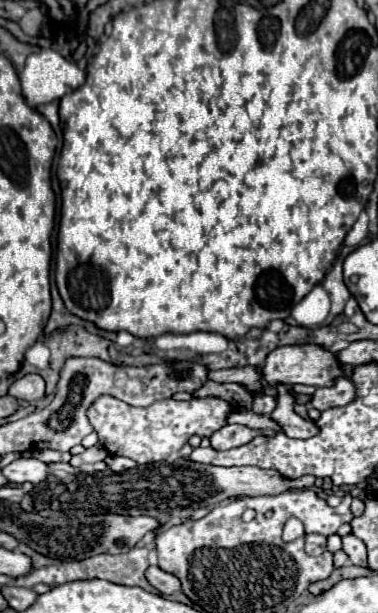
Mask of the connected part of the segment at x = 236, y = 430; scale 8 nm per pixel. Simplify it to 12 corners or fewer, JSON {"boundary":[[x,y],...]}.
{"boundary":[[225,425],[211,435],[217,451],[247,445],[258,435],[271,437],[271,429],[253,430]]}

